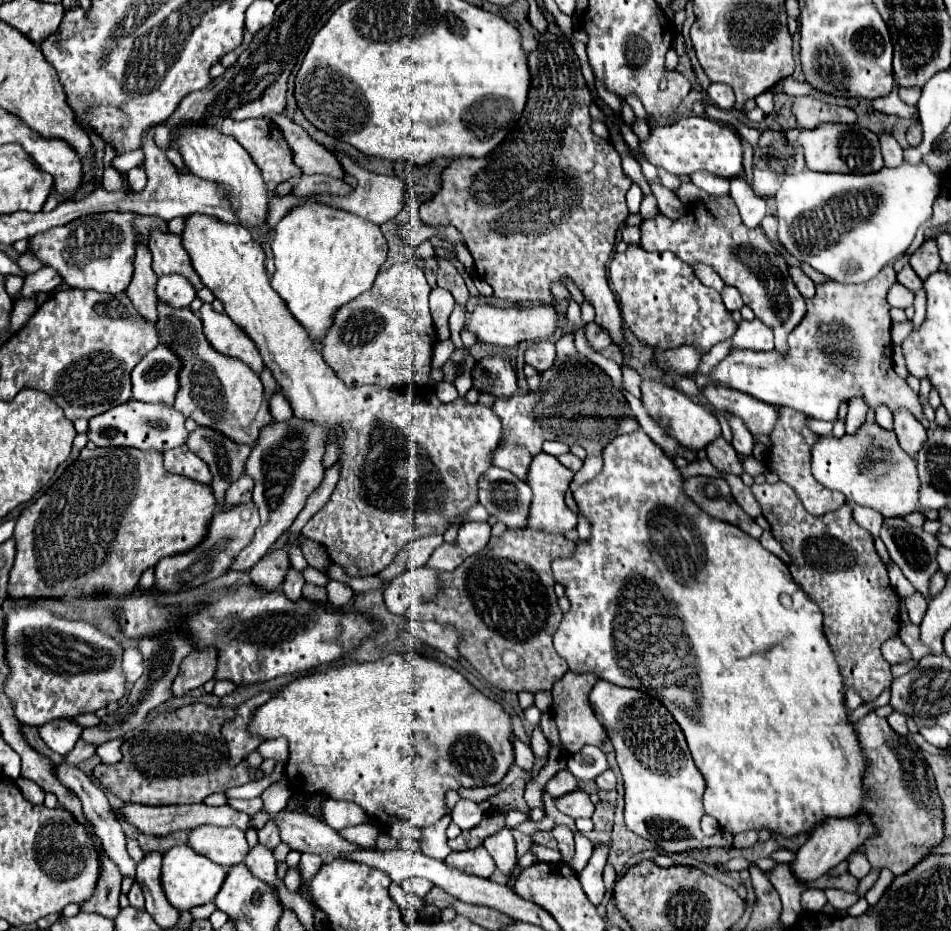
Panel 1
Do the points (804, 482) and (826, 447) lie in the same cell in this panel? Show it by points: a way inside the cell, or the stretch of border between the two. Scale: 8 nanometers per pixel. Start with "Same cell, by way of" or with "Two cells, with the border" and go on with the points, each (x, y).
Two cells, with the border (820, 436), (812, 449), (811, 470), (813, 476), (823, 486), (841, 492), (847, 502)

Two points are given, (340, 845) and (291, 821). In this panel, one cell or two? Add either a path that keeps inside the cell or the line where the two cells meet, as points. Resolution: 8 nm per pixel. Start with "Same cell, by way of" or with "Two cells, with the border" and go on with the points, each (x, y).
Same cell, by way of (294, 821)

